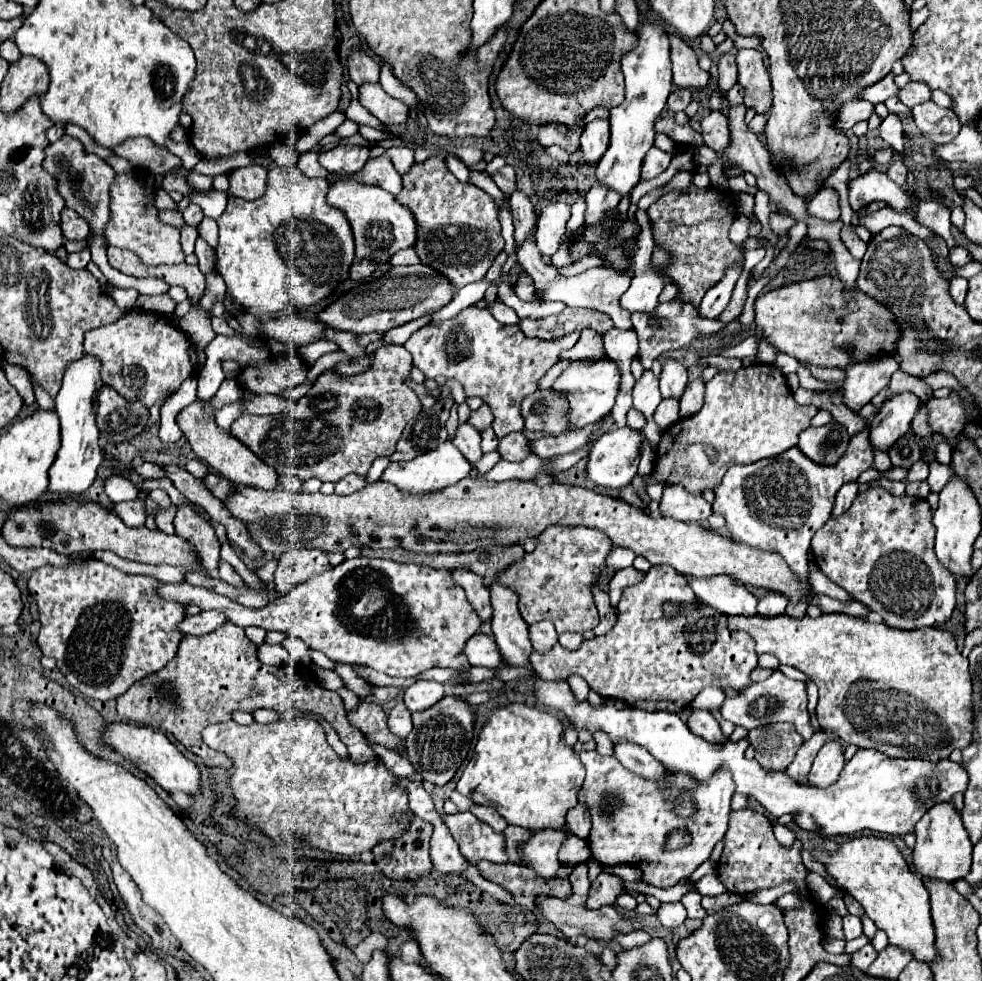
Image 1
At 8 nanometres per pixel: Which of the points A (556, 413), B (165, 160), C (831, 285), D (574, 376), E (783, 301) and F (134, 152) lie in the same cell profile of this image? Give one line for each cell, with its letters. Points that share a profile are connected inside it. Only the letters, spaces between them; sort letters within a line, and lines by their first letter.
A
B F
C E
D

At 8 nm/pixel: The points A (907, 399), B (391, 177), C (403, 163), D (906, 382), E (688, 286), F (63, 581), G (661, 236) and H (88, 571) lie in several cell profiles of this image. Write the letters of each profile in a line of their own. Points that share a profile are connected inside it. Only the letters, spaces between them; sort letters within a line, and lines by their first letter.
A
B
C
D
E G
F H

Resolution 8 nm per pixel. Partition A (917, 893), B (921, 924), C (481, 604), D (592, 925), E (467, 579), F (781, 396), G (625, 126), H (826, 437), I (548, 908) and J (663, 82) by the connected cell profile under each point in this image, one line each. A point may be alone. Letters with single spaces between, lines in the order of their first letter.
A B
C E
D I
F
G J
H

